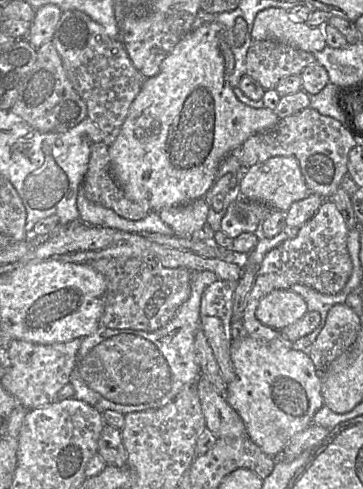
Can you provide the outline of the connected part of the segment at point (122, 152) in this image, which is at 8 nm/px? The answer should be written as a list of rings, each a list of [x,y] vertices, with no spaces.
[[[215,20],[193,28],[176,44],[173,50],[162,61],[159,73],[153,77],[145,78],[139,93],[129,107],[116,139],[109,147],[109,161],[112,176],[128,199],[146,205],[151,211],[158,213],[162,209],[203,198],[216,180],[219,165],[227,155],[240,149],[251,135],[270,130],[277,125],[280,119],[274,110],[267,107],[253,108],[238,100],[230,85],[230,77],[234,70],[234,65],[234,55],[227,42],[225,29]]]

